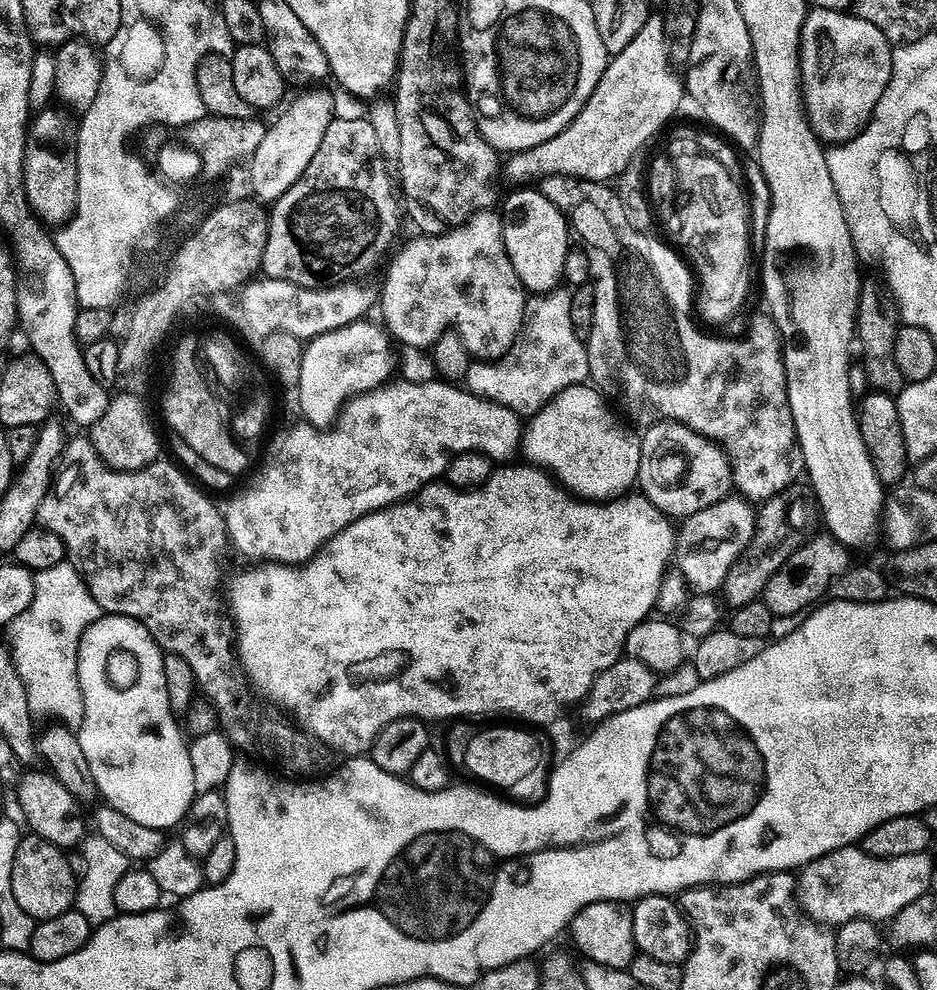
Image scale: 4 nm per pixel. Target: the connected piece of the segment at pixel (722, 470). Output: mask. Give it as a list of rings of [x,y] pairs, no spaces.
[[[676,420],[649,424],[640,436],[642,458],[638,466],[639,491],[669,518],[683,518],[714,506],[733,491],[732,468],[724,449]]]

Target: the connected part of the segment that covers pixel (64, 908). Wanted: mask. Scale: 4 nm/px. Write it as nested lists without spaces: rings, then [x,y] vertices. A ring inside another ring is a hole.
[[[31,834],[21,835],[18,850],[14,850],[14,899],[37,922],[55,918],[57,914],[73,911],[76,903],[76,875],[71,872],[65,849],[46,842],[46,838]]]

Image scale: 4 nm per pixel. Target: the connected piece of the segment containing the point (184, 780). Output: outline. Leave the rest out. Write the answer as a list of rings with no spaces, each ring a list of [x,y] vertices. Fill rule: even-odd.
[[[101,615],[100,619],[94,621],[84,631],[78,646],[78,682],[82,690],[84,713],[82,714],[82,726],[75,729],[78,742],[86,754],[86,766],[90,766],[92,784],[104,795],[101,796],[103,803],[109,804],[114,810],[122,810],[122,814],[126,814],[126,818],[134,818],[134,822],[142,822],[142,826],[150,826],[161,830],[172,827],[172,829],[175,829],[183,821],[184,816],[188,813],[190,802],[197,793],[194,786],[194,769],[190,766],[189,741],[186,736],[184,740],[183,734],[180,733],[180,728],[176,725],[177,715],[170,706],[170,700],[166,698],[166,674],[162,670],[164,658],[165,653],[160,651],[159,646],[154,642],[154,638],[146,630],[146,626],[142,626],[136,620],[125,616]]]

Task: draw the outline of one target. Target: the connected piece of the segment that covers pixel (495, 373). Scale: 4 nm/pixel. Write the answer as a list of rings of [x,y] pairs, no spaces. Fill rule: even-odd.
[[[557,286],[551,292],[529,295],[524,301],[520,329],[510,348],[496,359],[477,359],[469,363],[467,391],[506,406],[521,418],[531,418],[562,390],[585,383],[589,379],[588,350],[585,341],[574,334],[570,322],[571,297],[571,291],[564,286]]]

